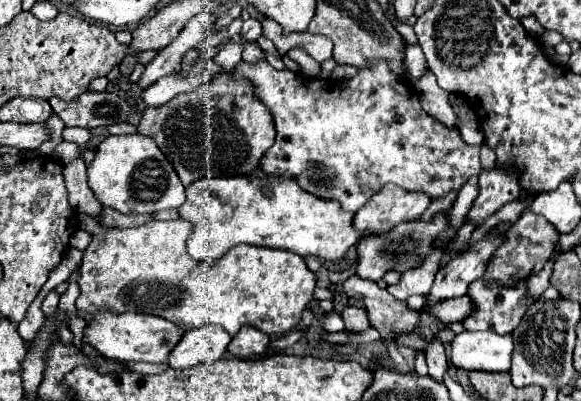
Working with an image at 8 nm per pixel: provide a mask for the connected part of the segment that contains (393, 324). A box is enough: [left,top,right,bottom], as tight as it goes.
[343,277,419,341]

